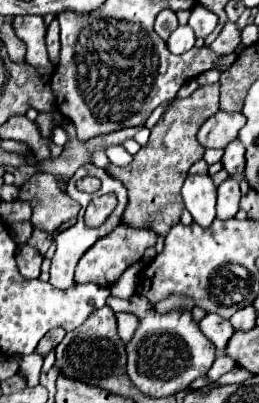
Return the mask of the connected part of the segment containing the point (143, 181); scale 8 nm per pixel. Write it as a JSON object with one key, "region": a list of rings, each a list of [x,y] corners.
{"region":[[[208,84],[208,86],[200,86],[192,96],[180,100],[176,98],[164,112],[164,116],[158,120],[158,124],[152,128],[150,132],[150,140],[144,148],[134,154],[132,162],[128,166],[106,166],[106,172],[120,180],[126,188],[128,188],[128,204],[122,216],[122,224],[130,226],[130,228],[148,228],[152,232],[156,232],[158,236],[166,238],[170,228],[176,226],[180,222],[180,214],[184,210],[184,202],[182,202],[182,194],[180,188],[188,176],[188,170],[194,162],[198,162],[204,156],[204,148],[200,146],[200,142],[196,140],[196,132],[200,130],[200,124],[204,124],[204,120],[208,120],[210,116],[214,116],[218,112],[218,84]]]}

